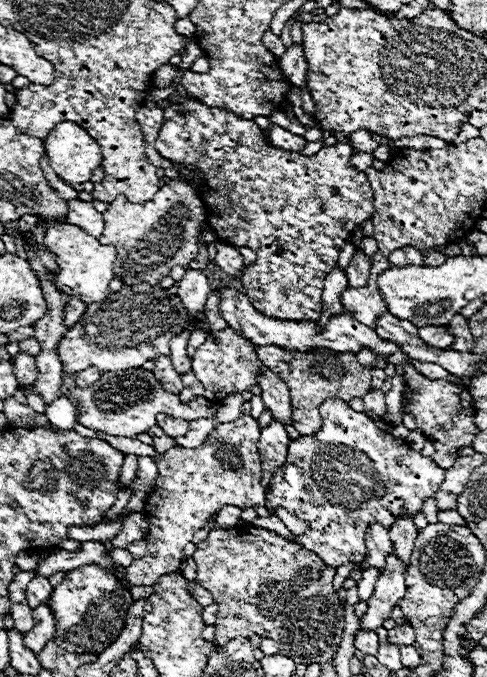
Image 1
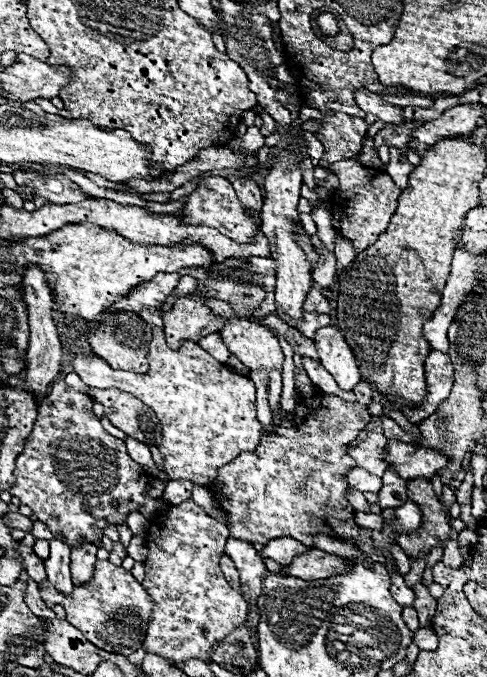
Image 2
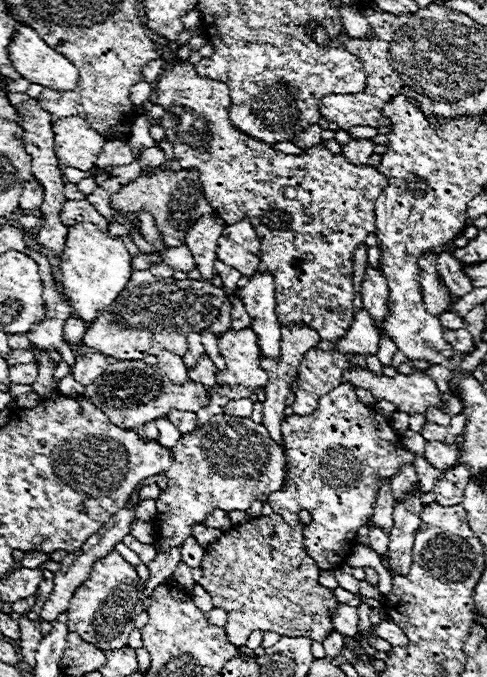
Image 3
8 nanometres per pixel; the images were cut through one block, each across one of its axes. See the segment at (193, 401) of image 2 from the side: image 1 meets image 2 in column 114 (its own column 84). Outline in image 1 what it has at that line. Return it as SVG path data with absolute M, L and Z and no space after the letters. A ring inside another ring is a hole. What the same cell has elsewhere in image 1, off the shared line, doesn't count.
M82 370L82 372L76 374L76 386L78 386L78 388L88 388L88 386L92 386L98 378L100 378L100 372L96 372L96 370Z

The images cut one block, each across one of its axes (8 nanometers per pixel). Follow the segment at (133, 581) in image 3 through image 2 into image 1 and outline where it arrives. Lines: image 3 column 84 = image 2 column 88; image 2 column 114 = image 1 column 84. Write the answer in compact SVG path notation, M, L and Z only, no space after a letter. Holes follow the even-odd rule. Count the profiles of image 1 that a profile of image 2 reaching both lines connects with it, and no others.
M90 564L66 572L64 580L52 588L48 606L56 620L54 642L60 644L60 648L78 654L100 654L120 634L128 608L132 606L132 596L114 576L104 572L98 564Z

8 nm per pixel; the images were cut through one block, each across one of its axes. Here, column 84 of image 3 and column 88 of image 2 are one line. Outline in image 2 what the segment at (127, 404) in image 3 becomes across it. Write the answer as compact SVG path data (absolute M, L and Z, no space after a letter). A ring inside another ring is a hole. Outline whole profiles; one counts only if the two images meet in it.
M90 388L86 394L92 398L92 402L100 402L106 408L106 416L112 426L126 432L126 436L144 444L160 442L162 430L158 418L154 416L154 410L142 404L138 398L118 388Z

